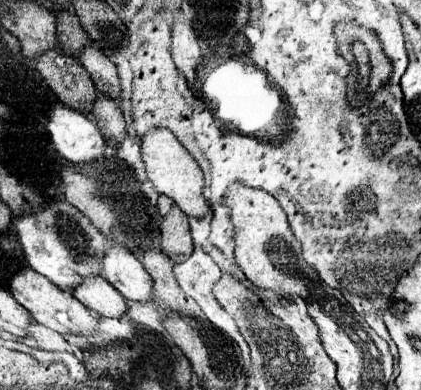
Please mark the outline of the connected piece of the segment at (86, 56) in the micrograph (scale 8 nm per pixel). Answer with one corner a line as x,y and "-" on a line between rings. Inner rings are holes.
90,45
82,51
80,55
80,63
86,67
86,71
90,73
94,87
100,93
106,93
112,101
118,101
122,97
122,89
120,89
120,79
116,73
114,63
98,49
98,45

